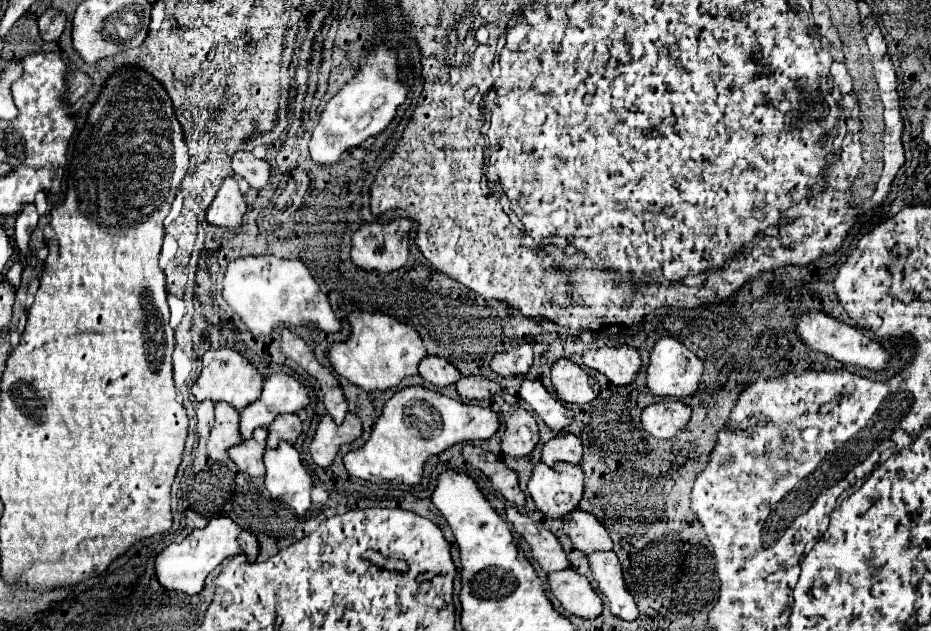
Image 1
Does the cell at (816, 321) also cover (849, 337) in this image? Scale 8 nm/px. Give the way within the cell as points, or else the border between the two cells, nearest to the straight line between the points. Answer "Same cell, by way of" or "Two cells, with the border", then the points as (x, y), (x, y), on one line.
Same cell, by way of (823, 328), (831, 342)

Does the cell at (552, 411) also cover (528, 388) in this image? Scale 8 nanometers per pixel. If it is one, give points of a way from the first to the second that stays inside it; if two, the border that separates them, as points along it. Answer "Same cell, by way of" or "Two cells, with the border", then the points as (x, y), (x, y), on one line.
Same cell, by way of (553, 409), (541, 405)

